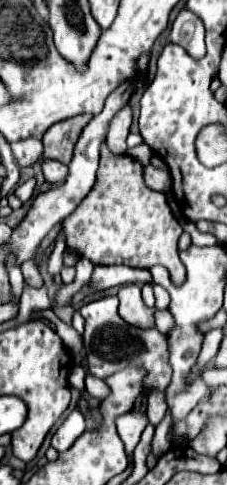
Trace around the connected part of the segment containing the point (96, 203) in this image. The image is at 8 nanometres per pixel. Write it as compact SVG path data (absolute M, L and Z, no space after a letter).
M107 145L101 147L101 163L97 171L97 183L89 191L89 195L79 203L79 207L63 221L63 231L67 237L67 247L73 247L79 251L81 257L87 257L93 261L93 265L129 265L139 269L149 269L153 265L163 265L169 269L171 279L175 285L181 285L185 281L185 267L179 259L177 241L183 233L181 225L171 213L171 207L167 203L165 193L151 191L143 183L143 167L131 159L129 155L113 155Z

